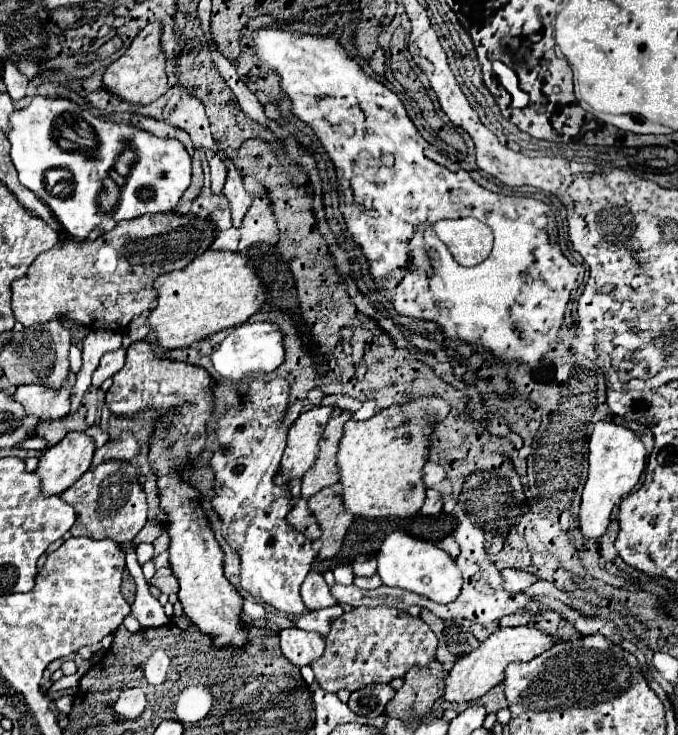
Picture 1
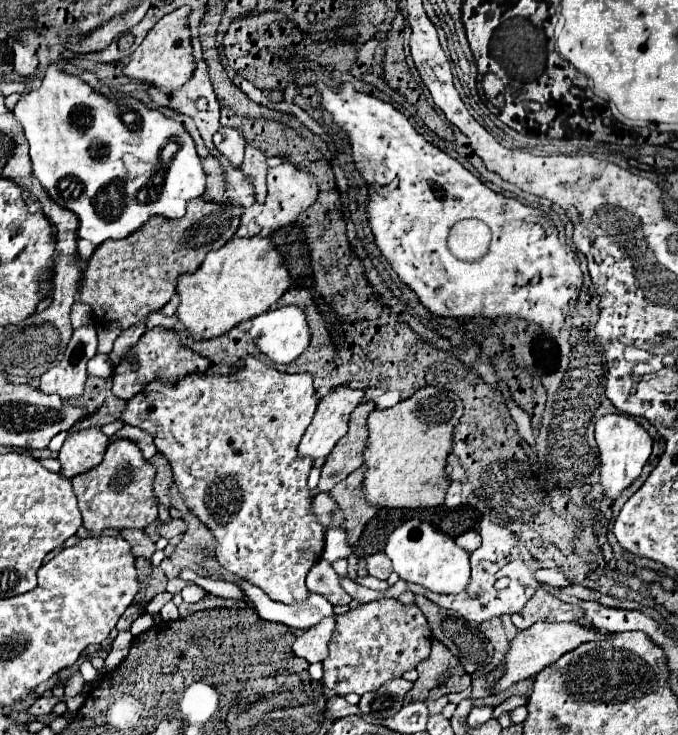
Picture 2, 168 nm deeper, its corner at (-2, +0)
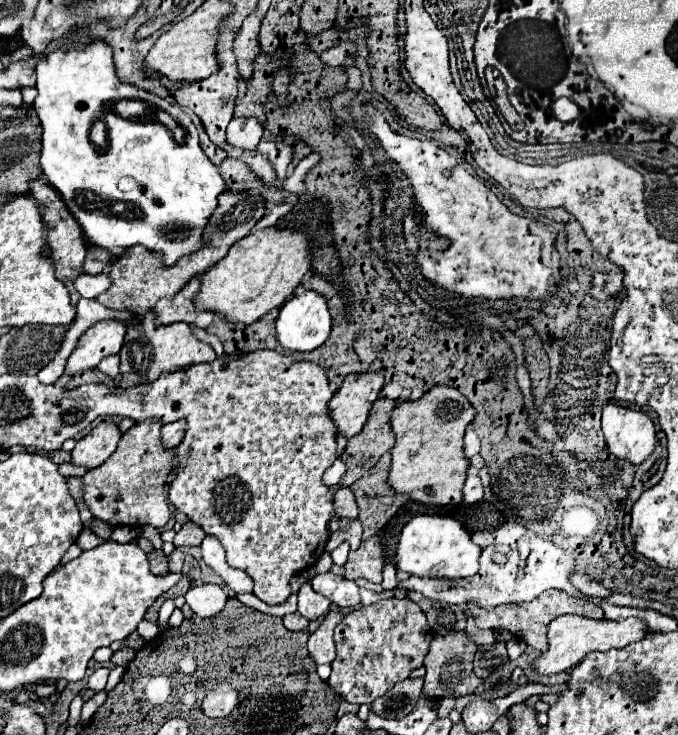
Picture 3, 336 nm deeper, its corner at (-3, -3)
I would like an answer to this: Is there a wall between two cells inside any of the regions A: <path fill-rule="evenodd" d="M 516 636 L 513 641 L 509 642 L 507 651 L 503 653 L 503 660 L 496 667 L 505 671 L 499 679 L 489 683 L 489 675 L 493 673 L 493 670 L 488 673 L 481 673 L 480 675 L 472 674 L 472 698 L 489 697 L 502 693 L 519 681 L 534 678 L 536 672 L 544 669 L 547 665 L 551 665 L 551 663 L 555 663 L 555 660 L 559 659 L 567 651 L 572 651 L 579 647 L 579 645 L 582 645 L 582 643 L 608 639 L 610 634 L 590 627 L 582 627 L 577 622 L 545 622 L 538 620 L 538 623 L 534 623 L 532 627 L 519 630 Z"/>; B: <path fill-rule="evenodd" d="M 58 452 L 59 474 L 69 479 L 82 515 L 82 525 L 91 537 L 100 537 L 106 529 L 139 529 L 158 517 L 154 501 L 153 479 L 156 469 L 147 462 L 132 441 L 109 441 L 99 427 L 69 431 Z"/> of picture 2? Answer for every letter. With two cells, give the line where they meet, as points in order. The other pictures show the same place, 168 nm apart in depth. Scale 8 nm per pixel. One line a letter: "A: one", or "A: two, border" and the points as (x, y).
A: one
B: two, border (110, 442), (97, 464), (69, 479)

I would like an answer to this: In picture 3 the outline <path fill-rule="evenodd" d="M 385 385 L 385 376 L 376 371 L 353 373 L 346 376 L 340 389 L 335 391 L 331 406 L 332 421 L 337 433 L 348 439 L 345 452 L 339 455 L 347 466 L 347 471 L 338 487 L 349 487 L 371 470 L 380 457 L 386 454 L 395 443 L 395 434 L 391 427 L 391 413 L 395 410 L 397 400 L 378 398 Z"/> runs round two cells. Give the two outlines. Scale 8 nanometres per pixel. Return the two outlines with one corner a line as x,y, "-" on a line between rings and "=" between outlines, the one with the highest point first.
376,371
353,373
346,376
340,389
335,391
331,406
332,421
337,433
353,438
363,430
372,405
385,385
385,376
=
386,397
374,401
363,430
348,439
345,452
339,455
347,471
338,487
352,486
394,446
396,438
391,427
391,413
396,405
397,400

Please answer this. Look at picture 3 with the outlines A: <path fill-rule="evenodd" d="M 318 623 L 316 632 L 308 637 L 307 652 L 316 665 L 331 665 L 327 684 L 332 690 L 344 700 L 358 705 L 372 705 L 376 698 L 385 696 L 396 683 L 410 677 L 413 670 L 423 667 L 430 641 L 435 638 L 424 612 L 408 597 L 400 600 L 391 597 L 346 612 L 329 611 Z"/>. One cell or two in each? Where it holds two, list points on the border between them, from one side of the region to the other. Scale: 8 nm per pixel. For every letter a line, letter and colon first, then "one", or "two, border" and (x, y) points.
A: two, border (344, 612), (343, 617), (333, 630), (332, 637), (336, 655), (331, 664)

